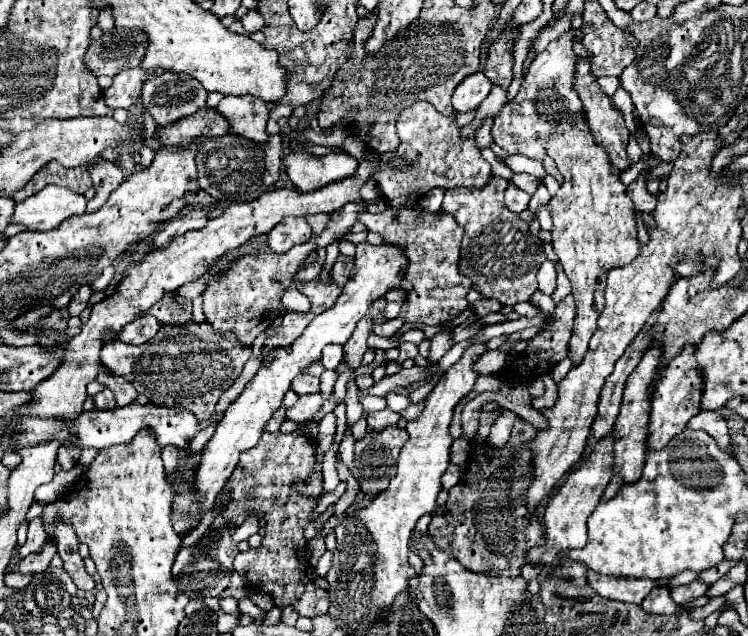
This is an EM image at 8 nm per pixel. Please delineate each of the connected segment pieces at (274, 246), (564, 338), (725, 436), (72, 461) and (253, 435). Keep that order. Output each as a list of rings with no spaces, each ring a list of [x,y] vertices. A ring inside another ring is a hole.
[[[286,217],[286,221],[280,221],[268,235],[268,245],[276,253],[286,253],[298,243],[308,241],[308,223],[304,217]]]
[[[568,295],[568,297],[564,297],[564,299],[556,305],[556,309],[554,309],[554,313],[552,313],[552,317],[550,317],[552,321],[548,321],[548,325],[542,329],[542,333],[538,333],[532,341],[528,341],[526,351],[524,351],[522,355],[514,357],[514,359],[508,363],[510,367],[504,367],[504,369],[502,369],[500,373],[496,373],[496,375],[480,375],[480,377],[478,377],[478,381],[476,381],[476,385],[474,385],[472,393],[470,393],[470,395],[466,395],[466,397],[456,405],[454,419],[452,419],[452,425],[450,425],[450,433],[452,433],[452,437],[454,437],[454,439],[460,439],[460,437],[462,437],[460,413],[462,413],[462,409],[466,407],[466,403],[468,403],[468,401],[472,401],[476,395],[480,395],[480,393],[484,393],[484,391],[500,391],[500,387],[502,387],[504,383],[508,383],[508,381],[520,381],[520,383],[534,381],[534,379],[542,377],[544,373],[548,373],[556,363],[560,363],[560,361],[568,355],[568,341],[570,341],[570,335],[572,335],[574,315],[576,315],[574,297],[572,297],[572,295]]]
[[[700,411],[696,417],[688,421],[688,429],[702,429],[716,439],[720,449],[730,449],[730,433],[726,427],[726,419],[716,411]]]
[[[60,447],[60,451],[58,451],[58,463],[60,463],[60,467],[64,469],[64,471],[68,471],[68,469],[72,469],[76,463],[78,463],[78,457],[80,457],[80,449],[76,447]]]
[[[358,243],[356,245],[352,273],[348,277],[348,283],[346,283],[342,295],[334,303],[334,307],[330,307],[322,315],[316,315],[316,319],[306,327],[306,331],[292,343],[292,351],[276,349],[276,359],[272,361],[272,365],[262,367],[254,375],[254,379],[246,385],[244,393],[228,407],[224,419],[216,427],[214,437],[206,443],[204,453],[200,457],[200,469],[196,471],[196,481],[194,481],[196,493],[202,493],[202,497],[204,497],[202,513],[206,513],[210,509],[210,505],[214,503],[214,497],[224,489],[226,481],[230,479],[232,471],[238,465],[242,449],[244,451],[252,449],[258,443],[258,439],[262,435],[262,427],[268,423],[272,413],[282,405],[282,397],[290,389],[292,379],[306,365],[320,359],[320,351],[324,349],[324,345],[328,345],[328,343],[344,345],[350,339],[350,335],[354,333],[356,323],[366,315],[366,311],[374,299],[384,297],[390,289],[400,289],[400,287],[408,289],[410,283],[404,279],[406,267],[408,267],[408,257],[406,257],[404,249],[398,245],[396,247],[392,243],[380,243],[380,245]]]

